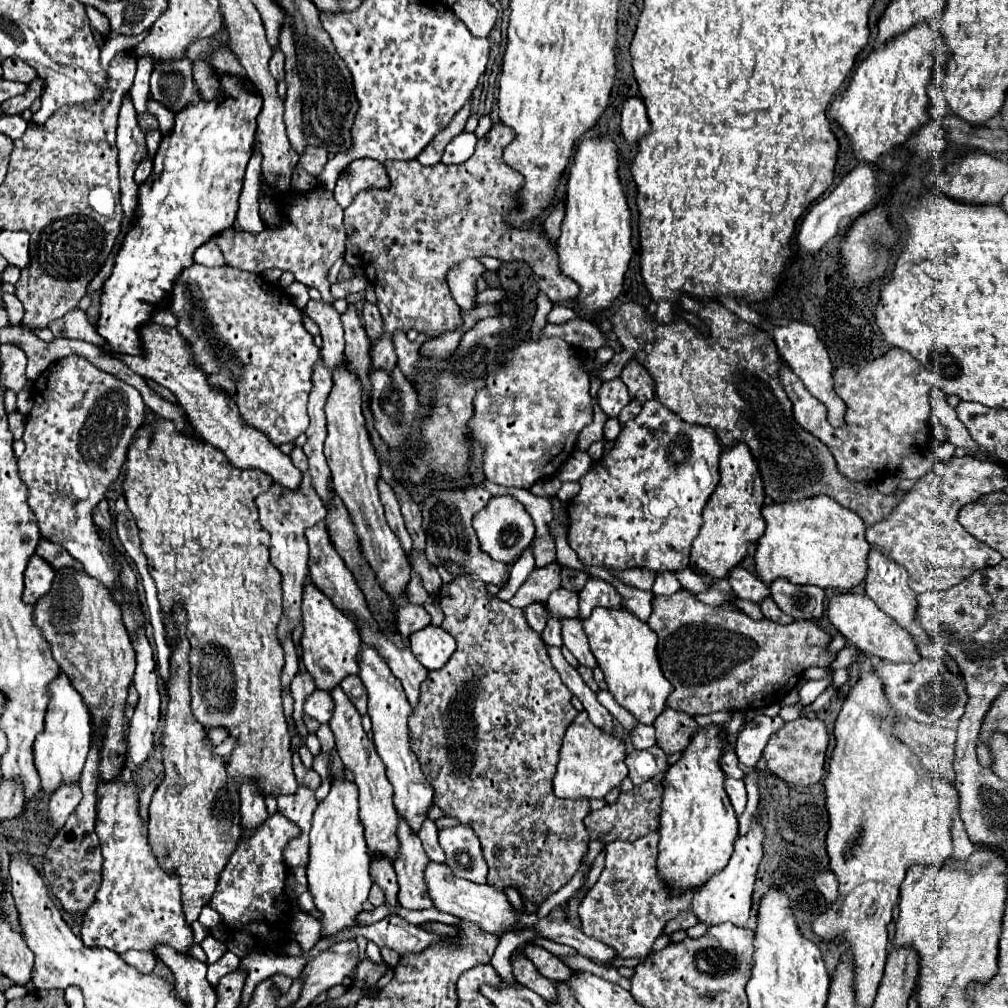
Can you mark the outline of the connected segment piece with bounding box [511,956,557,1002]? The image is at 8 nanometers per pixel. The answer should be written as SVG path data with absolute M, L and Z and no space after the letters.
M513 956L511 964L513 964L513 974L515 974L515 978L517 978L517 982L521 986L527 986L535 994L541 994L541 998L545 1002L553 1002L553 998L557 998L555 984L551 980L543 978L529 958L525 958L525 956Z

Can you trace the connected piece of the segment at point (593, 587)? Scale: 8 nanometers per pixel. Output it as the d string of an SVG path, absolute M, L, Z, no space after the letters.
M591 578L585 588L579 592L579 608L581 608L581 618L587 618L595 606L605 606L605 608L623 608L619 592L609 584L599 578Z

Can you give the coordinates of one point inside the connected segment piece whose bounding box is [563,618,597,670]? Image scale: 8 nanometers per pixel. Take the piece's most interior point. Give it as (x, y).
(574, 638)

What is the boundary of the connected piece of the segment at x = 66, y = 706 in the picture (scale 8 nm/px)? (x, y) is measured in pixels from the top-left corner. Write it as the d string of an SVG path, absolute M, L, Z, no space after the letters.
M61 672L49 684L49 704L45 714L45 730L35 738L35 766L41 776L43 788L51 794L63 782L75 782L81 776L85 758L91 746L91 714L81 694L71 686L69 678Z

